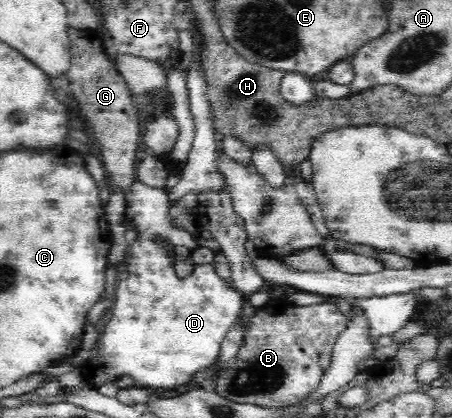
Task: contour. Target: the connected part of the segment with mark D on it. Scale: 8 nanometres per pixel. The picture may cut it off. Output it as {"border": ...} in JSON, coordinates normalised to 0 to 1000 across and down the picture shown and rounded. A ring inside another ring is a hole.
{"border":[[[303,431],[288,455],[292,464],[277,469],[279,524],[288,548],[303,550],[305,560],[303,572],[283,596],[277,620],[283,665],[254,679],[257,722],[252,722],[252,742],[246,742],[248,763],[221,797],[217,818],[210,823],[206,861],[199,866],[208,878],[226,876],[212,880],[212,900],[221,890],[226,902],[217,914],[208,914],[208,897],[190,895],[188,911],[199,926],[215,926],[226,919],[252,919],[274,900],[292,900],[310,923],[385,928],[409,916],[438,880],[460,876],[478,856],[476,847],[487,821],[531,761],[533,737],[544,722],[529,696],[480,656],[471,632],[431,632],[420,658],[396,665],[372,600],[350,581],[350,574],[367,574],[383,591],[396,586],[425,596],[436,589],[431,567],[425,567],[420,555],[383,538],[372,514],[376,483],[363,450],[332,445]]]}

